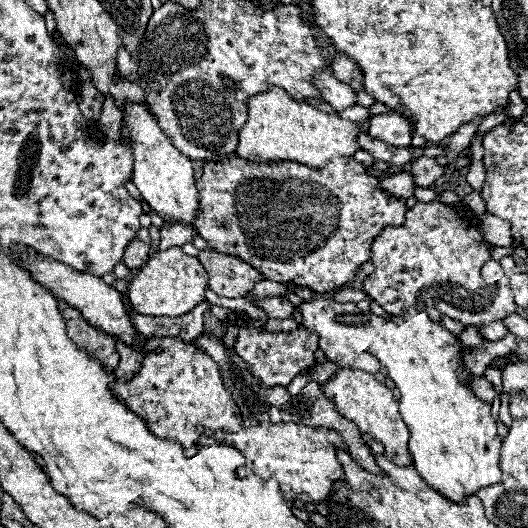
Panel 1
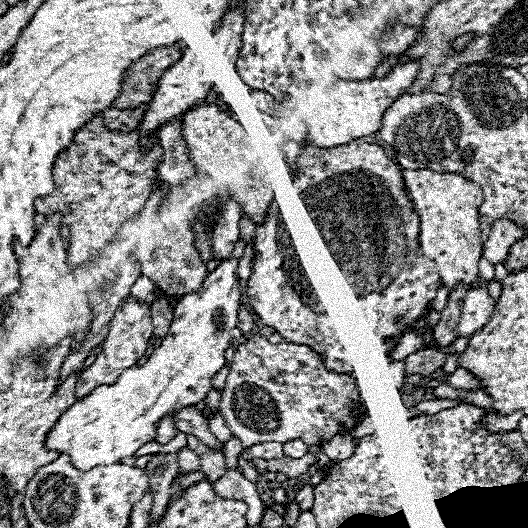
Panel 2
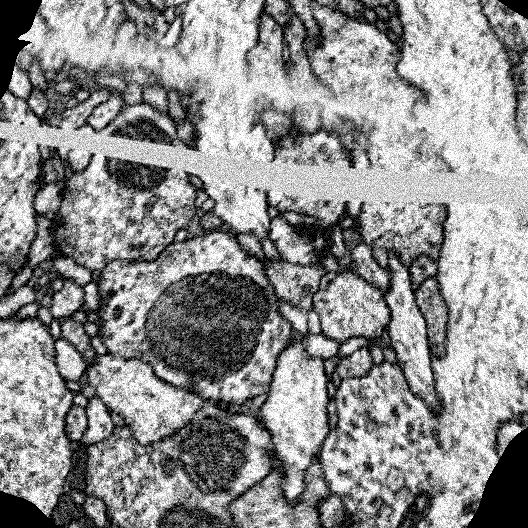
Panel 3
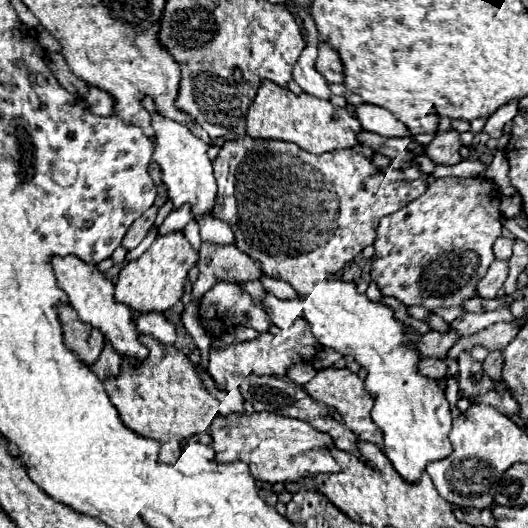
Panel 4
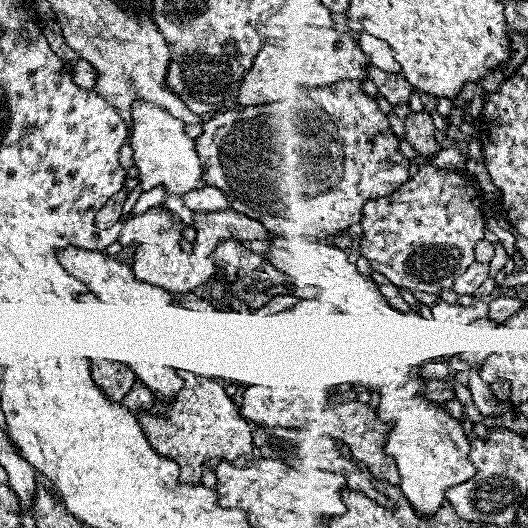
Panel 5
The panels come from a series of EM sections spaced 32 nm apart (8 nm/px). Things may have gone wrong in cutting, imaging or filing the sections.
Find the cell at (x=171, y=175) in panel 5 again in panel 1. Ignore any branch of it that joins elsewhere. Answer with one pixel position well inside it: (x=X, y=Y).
(x=167, y=182)

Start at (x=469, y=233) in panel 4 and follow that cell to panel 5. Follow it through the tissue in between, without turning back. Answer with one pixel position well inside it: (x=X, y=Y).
(x=422, y=238)

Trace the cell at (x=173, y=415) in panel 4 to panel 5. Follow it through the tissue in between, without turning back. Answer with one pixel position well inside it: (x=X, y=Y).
(x=201, y=424)

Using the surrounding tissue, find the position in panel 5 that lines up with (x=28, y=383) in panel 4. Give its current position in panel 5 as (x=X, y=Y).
(x=59, y=418)

